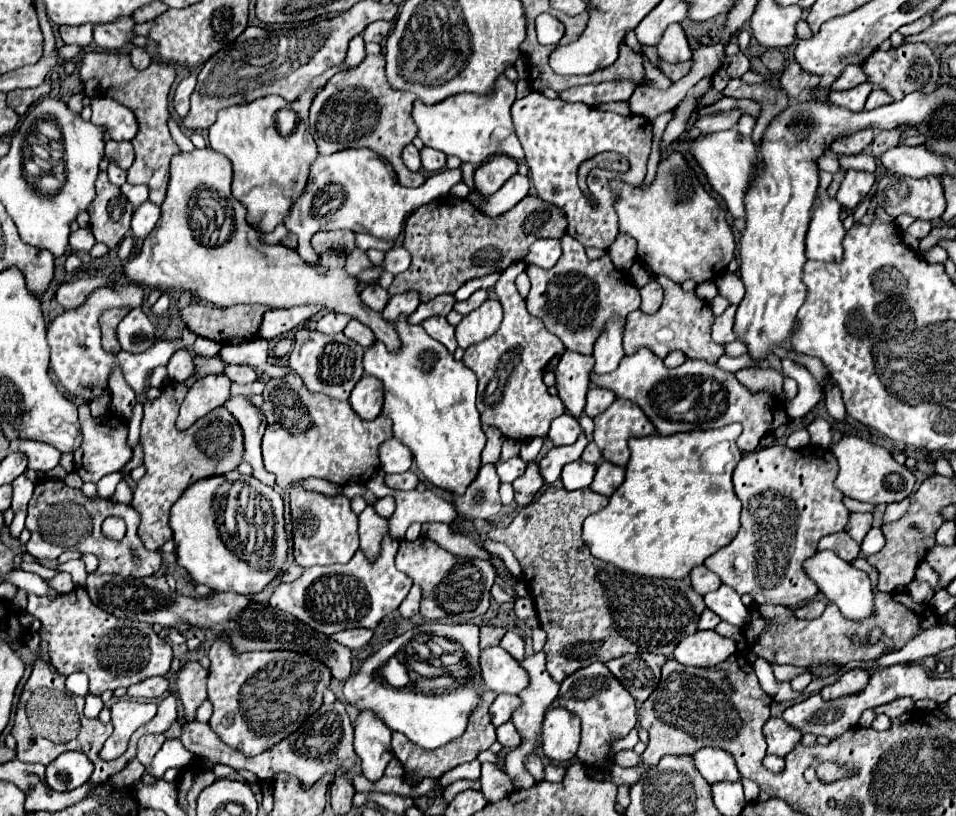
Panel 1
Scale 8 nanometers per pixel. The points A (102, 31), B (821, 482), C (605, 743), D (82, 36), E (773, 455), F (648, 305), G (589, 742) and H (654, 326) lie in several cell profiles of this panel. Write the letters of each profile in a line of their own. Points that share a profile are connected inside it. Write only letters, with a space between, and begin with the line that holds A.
A
B E
C G
D
F
H

